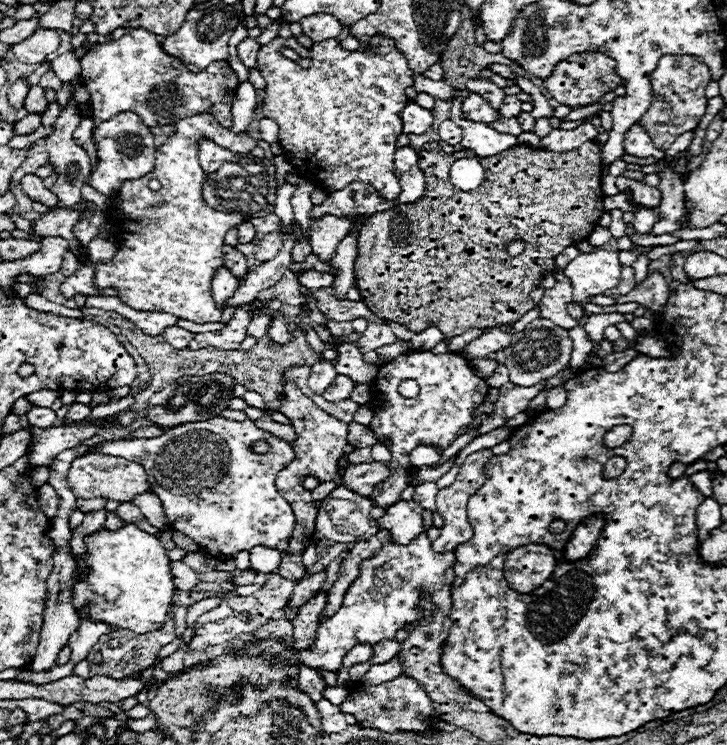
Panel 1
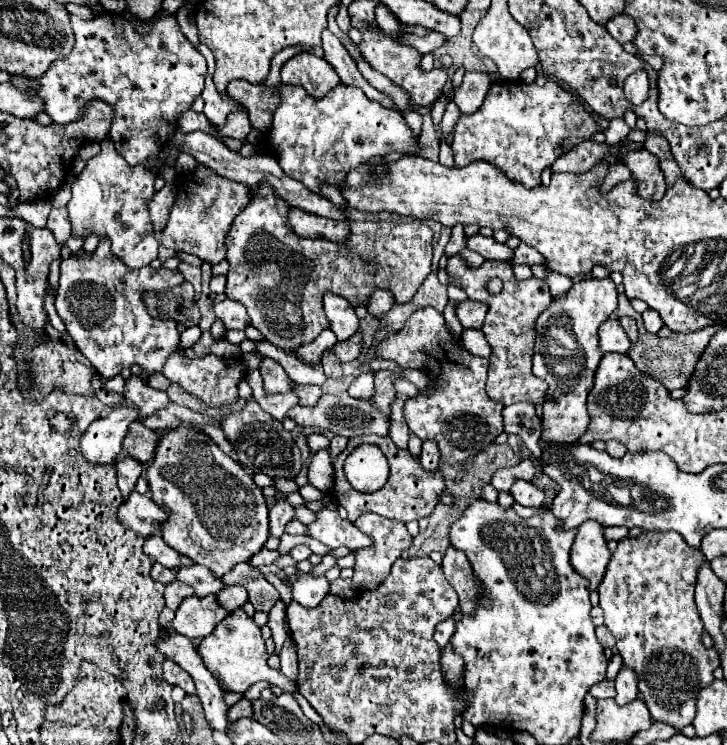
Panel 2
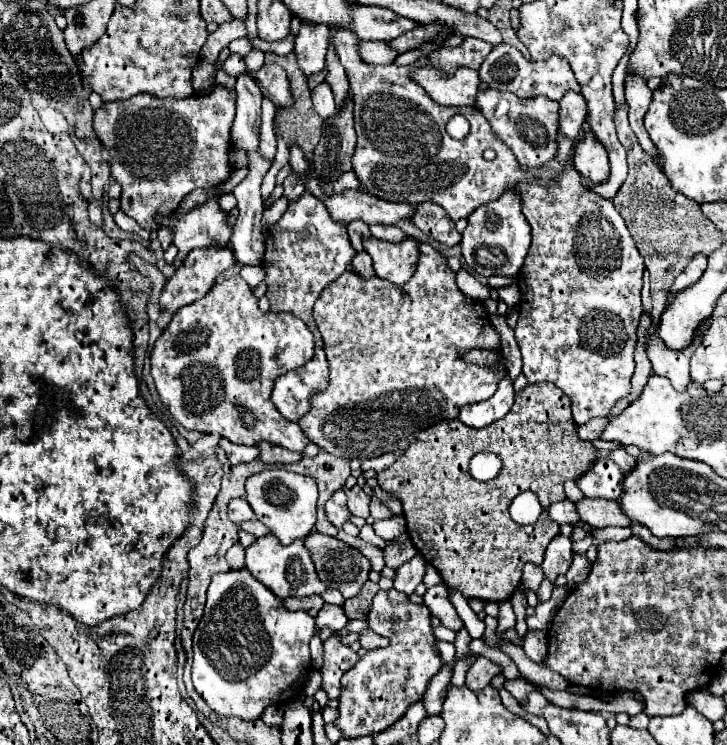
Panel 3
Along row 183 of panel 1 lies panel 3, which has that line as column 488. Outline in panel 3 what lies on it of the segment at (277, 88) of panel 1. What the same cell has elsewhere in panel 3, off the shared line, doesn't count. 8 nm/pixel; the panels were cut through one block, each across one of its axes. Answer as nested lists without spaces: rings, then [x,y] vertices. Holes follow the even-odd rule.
[[[420,244],[420,260],[418,260],[416,274],[402,286],[392,284],[388,280],[382,280],[378,276],[366,278],[366,276],[362,276],[358,272],[350,272],[350,270],[344,272],[340,278],[336,278],[330,286],[326,286],[322,290],[318,302],[314,304],[314,320],[316,320],[318,330],[322,334],[324,352],[326,352],[326,358],[328,358],[328,364],[330,364],[330,384],[328,384],[326,392],[312,398],[310,412],[304,414],[298,420],[298,424],[300,424],[302,432],[308,436],[310,442],[314,442],[318,448],[322,448],[322,450],[326,450],[326,452],[330,452],[334,456],[366,460],[366,458],[376,458],[376,456],[382,456],[382,454],[388,454],[388,452],[406,450],[408,444],[412,444],[412,440],[416,440],[416,436],[424,428],[430,428],[432,424],[438,424],[442,420],[454,420],[462,406],[472,404],[472,402],[482,402],[482,400],[488,400],[490,396],[494,396],[494,392],[498,388],[498,382],[504,376],[508,376],[506,360],[504,360],[504,356],[500,352],[500,336],[490,326],[490,314],[484,308],[484,302],[468,298],[466,294],[460,292],[460,288],[456,286],[456,272],[452,272],[446,266],[446,258],[438,250],[434,250],[430,244]],[[476,348],[480,348],[480,350],[496,350],[496,352],[500,352],[500,358],[496,362],[492,362],[490,366],[478,366],[478,364],[466,362],[464,354],[468,354],[468,350],[476,350]]]

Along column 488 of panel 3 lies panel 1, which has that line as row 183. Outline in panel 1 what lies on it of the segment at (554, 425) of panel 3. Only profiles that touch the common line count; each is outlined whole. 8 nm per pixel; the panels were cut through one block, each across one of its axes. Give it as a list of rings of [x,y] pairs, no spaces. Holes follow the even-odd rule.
[[[438,142],[424,144],[422,150],[418,150],[418,166],[426,180],[424,198],[412,204],[398,204],[386,212],[376,212],[360,230],[354,278],[362,300],[378,318],[398,322],[412,332],[434,326],[450,338],[470,328],[488,330],[514,324],[534,308],[530,292],[544,276],[544,270],[554,268],[554,258],[566,246],[588,238],[604,214],[602,184],[596,180],[596,172],[598,178],[602,178],[600,148],[596,142],[586,142],[572,152],[512,146],[500,154],[480,158],[486,174],[482,184],[470,192],[450,184],[448,170],[452,162],[460,158],[468,158],[468,150],[446,154]],[[518,238],[526,242],[526,250],[510,258],[504,246]]]

